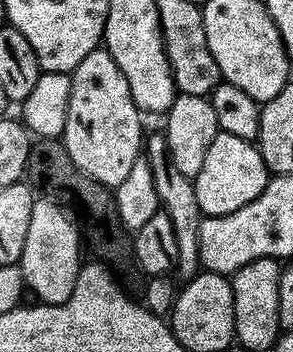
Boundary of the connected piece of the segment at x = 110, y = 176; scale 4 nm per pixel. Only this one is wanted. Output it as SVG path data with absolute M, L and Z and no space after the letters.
M98 46L87 54L71 74L70 96L66 106L63 143L71 162L84 176L116 190L119 182L131 174L131 166L143 152L142 113L131 98L123 70L115 66L115 58Z

